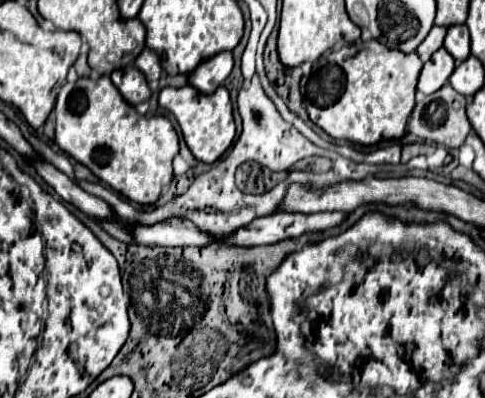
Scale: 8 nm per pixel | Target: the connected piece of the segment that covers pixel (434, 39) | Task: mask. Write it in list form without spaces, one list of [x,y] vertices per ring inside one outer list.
[[[433,26],[431,32],[429,32],[429,36],[419,44],[417,54],[419,54],[419,58],[421,58],[423,62],[427,62],[427,60],[433,56],[433,52],[437,52],[437,50],[443,46],[445,32],[447,32],[445,26]]]

